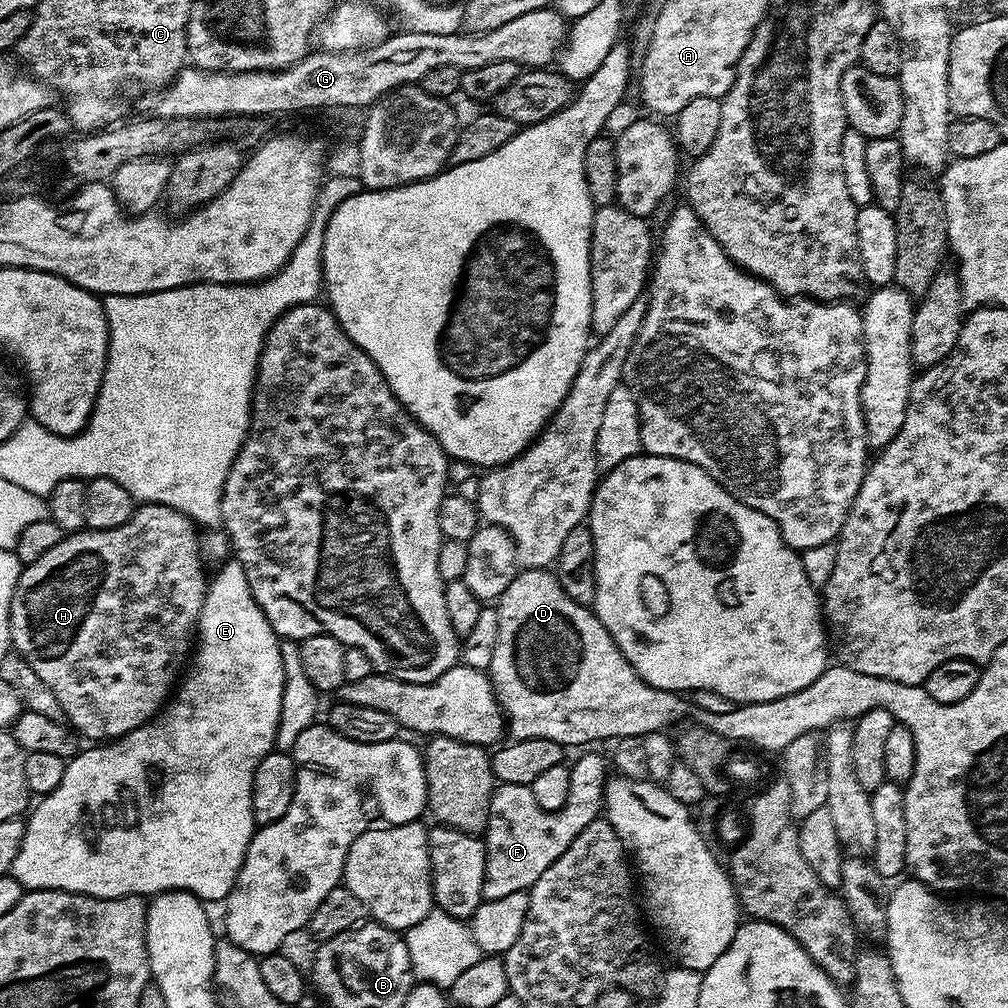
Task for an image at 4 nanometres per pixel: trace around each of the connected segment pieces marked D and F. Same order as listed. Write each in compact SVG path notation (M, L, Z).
M524 568L517 571L516 577L510 582L510 586L506 586L506 590L500 596L496 613L498 614L498 646L494 646L490 679L500 707L506 713L506 728L512 740L550 738L554 742L565 746L571 746L571 744L592 746L595 740L615 742L621 736L639 736L642 738L651 732L662 732L671 729L671 724L678 723L687 712L690 712L689 705L683 695L650 686L637 674L632 663L622 654L622 650L618 650L618 646L612 635L606 630L606 626L602 626L602 622L596 617L595 611L574 602L574 598L570 598L570 594L566 594L566 590L562 590L555 571L546 568Z
M592 750L585 752L588 753L578 757L576 764L571 765L570 795L566 797L566 806L562 806L562 810L557 812L542 810L542 806L538 806L538 802L534 802L534 794L529 785L497 783L493 787L488 824L482 833L484 853L486 854L485 900L506 898L506 894L515 892L528 892L532 885L538 882L538 878L542 878L544 871L568 849L570 842L574 842L574 838L578 838L578 834L582 834L582 830L586 830L586 826L590 826L590 822L594 822L601 815L604 806L604 786L610 768L605 757L603 760L602 757L595 756Z

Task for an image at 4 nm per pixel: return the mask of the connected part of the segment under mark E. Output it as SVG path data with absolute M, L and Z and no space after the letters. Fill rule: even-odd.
M229 558L221 566L220 573L213 580L211 577L207 585L204 605L200 611L198 643L195 645L194 659L191 661L192 669L190 669L190 664L187 669L188 677L186 677L186 672L175 689L174 698L169 699L164 707L142 726L130 730L125 736L117 736L114 740L88 746L85 752L84 749L77 751L76 755L65 763L62 782L58 782L56 789L37 803L40 805L36 809L35 807L31 809L32 817L30 817L31 812L27 817L22 850L18 850L18 858L14 858L11 876L25 890L57 888L63 892L80 892L83 896L97 896L98 898L118 898L119 896L151 898L161 892L189 892L198 897L201 902L227 901L240 873L240 867L254 831L252 822L254 770L258 770L258 762L262 762L262 758L266 758L266 754L273 751L278 734L278 722L282 714L282 690L284 689L281 643L281 637L277 636L266 614L262 614L258 602L252 597L246 570L240 565L239 560Z

